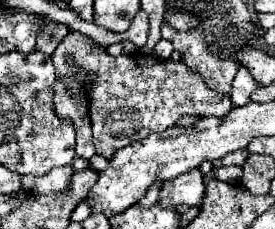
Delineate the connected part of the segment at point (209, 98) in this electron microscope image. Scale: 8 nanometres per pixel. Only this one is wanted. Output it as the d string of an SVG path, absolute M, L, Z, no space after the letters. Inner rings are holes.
M68 32L52 54L60 78L66 78L68 56L72 56L82 68L78 78L84 78L86 72L94 74L90 90L90 118L96 154L104 158L114 156L116 150L132 144L134 140L144 140L148 134L164 132L184 116L226 116L232 110L230 96L212 90L204 78L186 68L182 60L156 60L154 56L144 58L142 54L112 58L102 46L80 32Z

